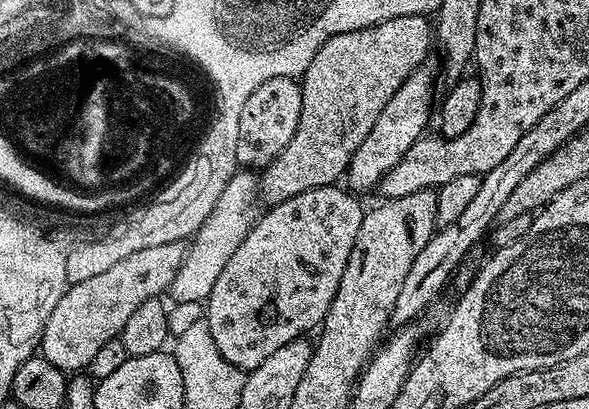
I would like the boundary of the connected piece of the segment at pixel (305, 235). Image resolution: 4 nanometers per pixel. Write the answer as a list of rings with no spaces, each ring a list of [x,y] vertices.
[[[336,184],[322,186],[314,190],[306,190],[302,194],[294,194],[294,198],[286,198],[286,202],[281,204],[271,205],[267,209],[268,213],[265,216],[263,213],[256,223],[249,227],[242,246],[238,246],[238,250],[234,250],[234,254],[230,254],[230,262],[226,262],[222,274],[218,274],[218,282],[214,282],[214,290],[210,290],[206,301],[206,309],[208,308],[206,319],[210,326],[210,334],[214,338],[214,346],[218,346],[218,350],[222,354],[222,358],[226,358],[226,362],[245,370],[251,370],[262,362],[266,362],[266,358],[270,358],[270,354],[274,354],[274,350],[282,350],[282,346],[286,346],[286,342],[299,340],[308,334],[311,328],[316,330],[323,325],[326,314],[330,310],[330,302],[334,302],[334,294],[338,294],[338,282],[342,282],[342,274],[346,271],[350,250],[354,250],[354,238],[358,238],[358,229],[362,227],[362,218],[366,211],[365,205],[360,205],[356,201],[359,199],[351,191],[341,188]]]

